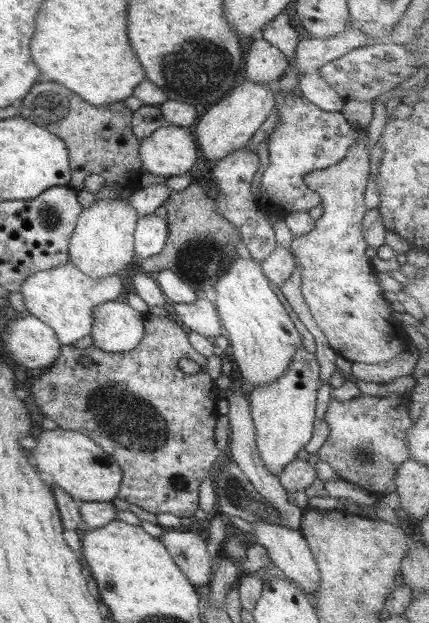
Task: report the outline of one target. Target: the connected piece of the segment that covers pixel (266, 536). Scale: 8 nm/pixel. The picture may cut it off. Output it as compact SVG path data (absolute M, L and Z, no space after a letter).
M263 521L249 523L253 527L253 533L251 534L253 543L267 549L270 560L275 566L279 567L279 570L285 573L287 578L294 580L307 593L314 594L319 590L319 584L321 584L319 565L317 565L317 559L315 559L313 551L309 549L309 543L303 537L300 529L291 529L281 524Z

